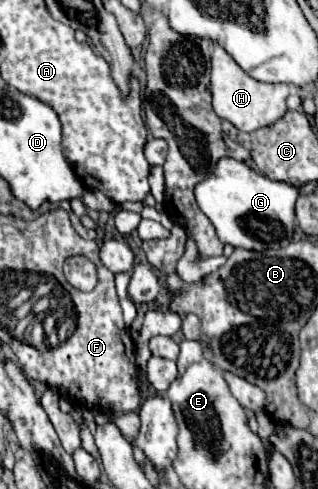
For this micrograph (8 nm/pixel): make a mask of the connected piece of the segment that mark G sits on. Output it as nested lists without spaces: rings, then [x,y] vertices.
[[[222,158],[216,164],[214,176],[208,176],[194,188],[198,208],[210,218],[222,244],[246,250],[266,250],[266,248],[286,248],[294,234],[294,204],[298,198],[298,188],[270,180],[254,172],[248,164]]]

